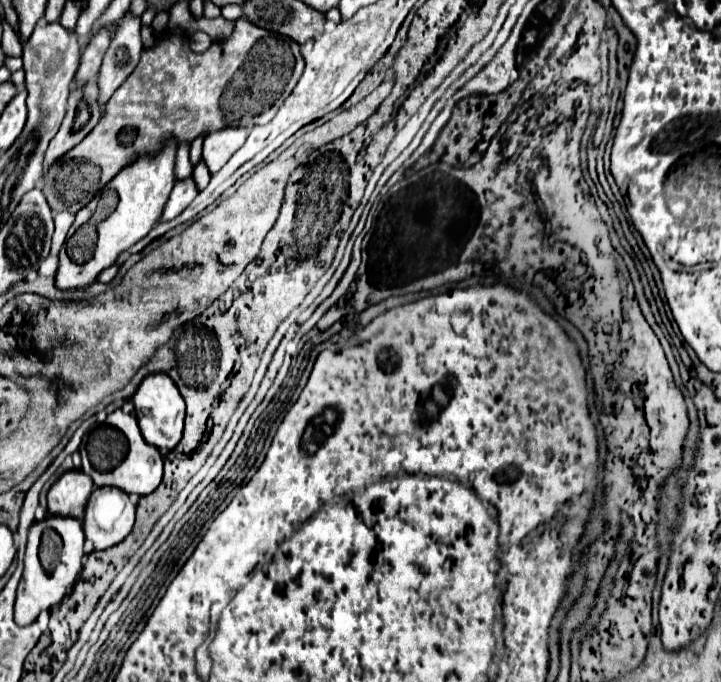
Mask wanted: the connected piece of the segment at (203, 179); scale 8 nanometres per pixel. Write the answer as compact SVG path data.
M200 160L200 164L194 168L194 174L192 174L194 178L194 184L196 184L196 188L198 190L204 190L206 186L208 186L208 180L210 180L210 172L208 172L208 168L204 168L204 162Z

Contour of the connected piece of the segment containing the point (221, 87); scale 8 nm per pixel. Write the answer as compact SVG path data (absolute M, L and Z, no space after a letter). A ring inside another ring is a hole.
M246 18L236 20L232 38L210 46L206 52L196 54L188 48L188 42L180 36L164 36L152 50L144 50L136 72L114 92L108 102L108 112L98 126L72 150L64 160L50 168L44 176L44 196L54 212L82 210L100 190L128 164L138 160L144 152L158 152L170 138L176 142L192 142L198 136L210 136L220 128L238 128L266 124L274 118L284 100L292 94L304 70L304 60L296 42L260 30Z

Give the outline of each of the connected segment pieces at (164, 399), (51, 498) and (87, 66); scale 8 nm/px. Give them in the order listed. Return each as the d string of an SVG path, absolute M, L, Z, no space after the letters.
M152 374L152 376L144 378L144 382L140 384L132 402L136 408L134 414L136 414L136 420L138 420L138 426L140 426L144 440L148 444L156 446L162 456L172 452L182 438L184 410L186 410L184 400L182 400L176 384L172 384L172 380L168 380L168 376L164 376L164 374Z
M66 472L48 492L48 512L52 516L82 518L92 488L94 484L88 480L88 476L84 476L84 472Z
M104 28L100 30L92 42L82 50L82 56L80 56L80 66L76 70L76 86L84 86L88 80L96 78L96 72L100 70L100 64L102 64L102 58L104 58L104 52L110 44L110 28Z

